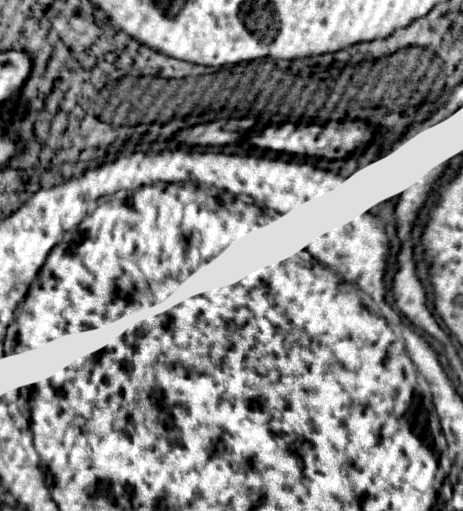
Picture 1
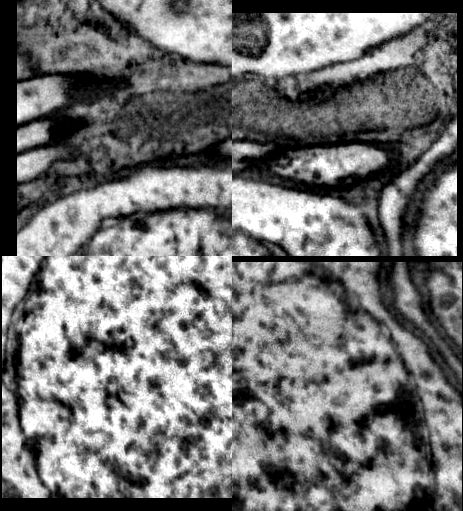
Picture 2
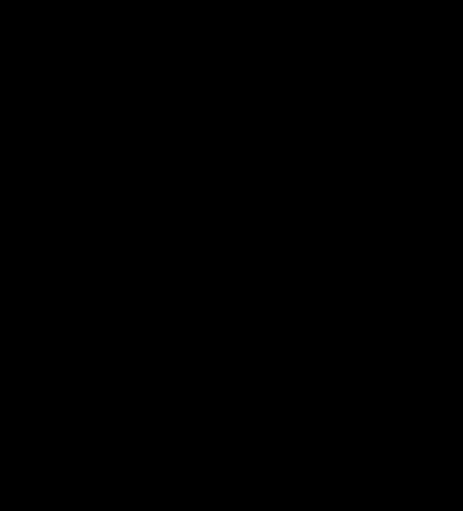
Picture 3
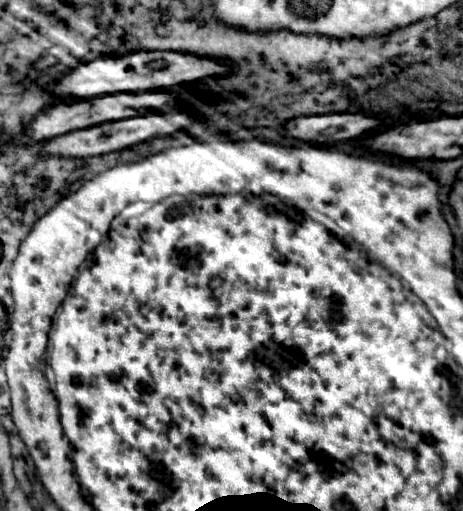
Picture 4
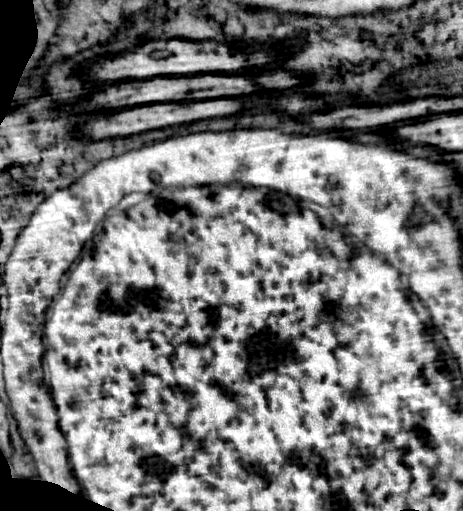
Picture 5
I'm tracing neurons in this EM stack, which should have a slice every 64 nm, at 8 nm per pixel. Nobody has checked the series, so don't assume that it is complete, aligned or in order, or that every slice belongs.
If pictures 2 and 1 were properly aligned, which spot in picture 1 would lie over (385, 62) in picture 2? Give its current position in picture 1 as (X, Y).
(395, 38)

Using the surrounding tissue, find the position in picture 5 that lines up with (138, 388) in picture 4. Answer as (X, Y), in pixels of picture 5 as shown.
(134, 378)

